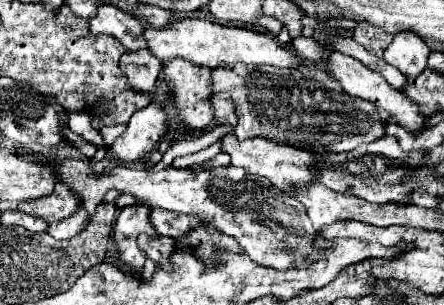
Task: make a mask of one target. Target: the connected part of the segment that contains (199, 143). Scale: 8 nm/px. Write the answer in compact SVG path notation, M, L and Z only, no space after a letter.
M229 124L219 125L199 138L192 137L190 139L176 140L163 154L162 160L153 168L153 170L162 170L167 168L167 166L171 166L176 157L185 156L206 149L232 130L233 127Z

